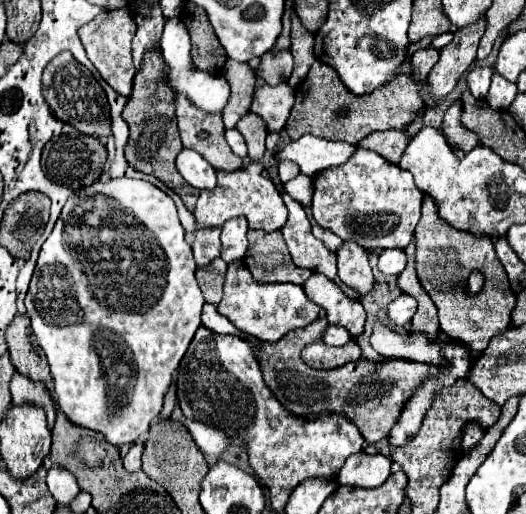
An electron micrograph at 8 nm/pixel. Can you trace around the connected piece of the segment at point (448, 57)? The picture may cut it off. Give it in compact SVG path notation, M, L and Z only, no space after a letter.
M485 22L461 28L453 32L453 40L439 50L439 62L427 78L429 94L433 100L445 98L457 84L457 80L467 72L477 54L477 42L483 34Z

